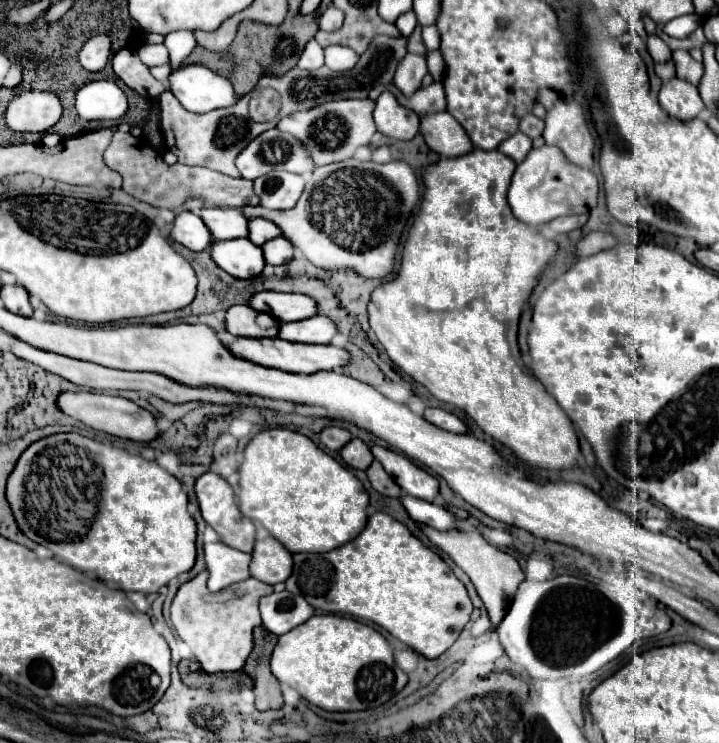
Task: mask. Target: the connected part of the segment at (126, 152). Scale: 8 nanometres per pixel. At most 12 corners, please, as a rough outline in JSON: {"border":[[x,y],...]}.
{"border":[[114,133],[104,163],[126,193],[180,213],[260,203],[252,181],[166,165],[144,137]]}

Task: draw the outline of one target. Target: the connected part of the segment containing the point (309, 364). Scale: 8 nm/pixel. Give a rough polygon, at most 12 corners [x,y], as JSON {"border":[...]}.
{"border":[[238,337],[242,359],[294,373],[332,371],[350,363],[336,345]]}

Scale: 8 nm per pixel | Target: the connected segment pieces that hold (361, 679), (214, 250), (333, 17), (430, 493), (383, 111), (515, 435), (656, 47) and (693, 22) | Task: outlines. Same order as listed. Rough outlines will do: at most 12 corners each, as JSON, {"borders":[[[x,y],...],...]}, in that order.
{"borders":[[[340,615],[282,635],[270,667],[324,711],[408,683],[384,635]],[[250,239],[216,241],[212,259],[226,273],[262,273],[262,247]],[[330,5],[320,17],[320,29],[336,31],[342,27],[344,11]],[[372,447],[388,475],[412,497],[434,501],[438,479],[406,455]],[[390,91],[378,97],[374,121],[382,135],[414,139],[420,125]],[[500,151],[430,165],[370,327],[522,463],[580,443],[518,319],[556,243]],[[654,35],[648,37],[648,53],[654,63],[668,63],[672,51]],[[682,15],[664,25],[664,33],[676,39],[690,37],[702,19]]]}

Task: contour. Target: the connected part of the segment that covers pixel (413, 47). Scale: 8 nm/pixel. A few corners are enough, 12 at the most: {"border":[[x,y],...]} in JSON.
{"border":[[416,25],[408,39],[408,51],[426,55],[424,41],[420,37],[422,27]]}

